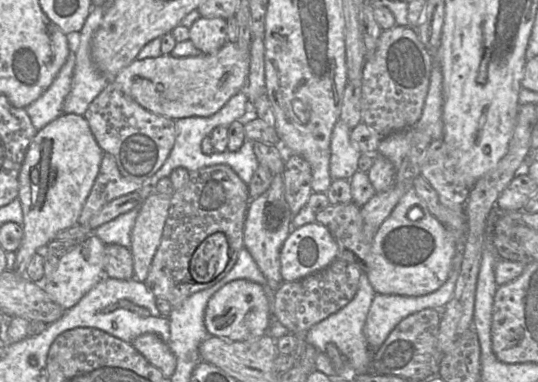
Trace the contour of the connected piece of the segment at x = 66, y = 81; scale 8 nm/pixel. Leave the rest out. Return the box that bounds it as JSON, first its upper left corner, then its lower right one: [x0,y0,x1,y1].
[25,32,80,131]

